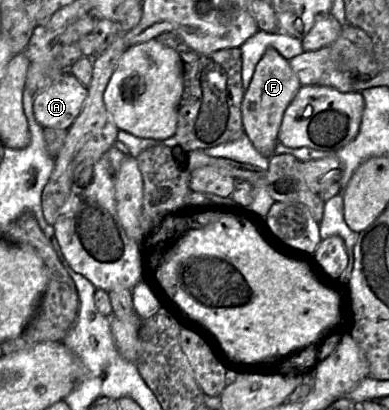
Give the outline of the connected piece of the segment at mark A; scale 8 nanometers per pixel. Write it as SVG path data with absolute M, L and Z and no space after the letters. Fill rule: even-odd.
M69 71L34 97L34 116L43 128L66 129L79 115L86 97L87 86Z

